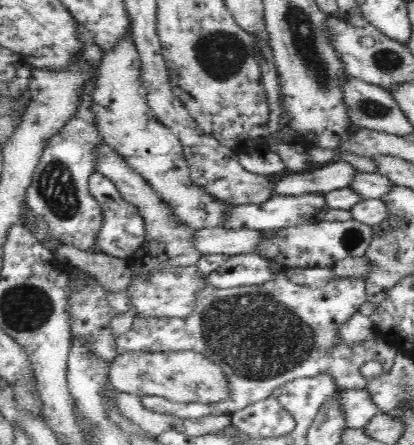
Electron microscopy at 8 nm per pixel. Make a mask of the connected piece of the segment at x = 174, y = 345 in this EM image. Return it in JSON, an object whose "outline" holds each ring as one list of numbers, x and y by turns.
{"outline":[[284,272,277,273,275,279,267,283,219,289,207,283,195,299,195,309,187,317,147,317,136,314,131,329,116,337,118,351,123,352,176,352,193,350,203,353,211,361,218,363,227,375,230,386,229,399,219,403,177,403,163,397,143,396,143,407,173,415,181,419,199,419,207,415,231,415,247,405,253,405,271,396,273,391,283,385,293,386,301,378,319,377,329,374,337,388,345,390,363,390,367,388,368,380,361,374,361,367,368,361,377,361,387,373,394,365,398,350,388,341,377,341,375,347,363,347,364,340,359,343,347,344,341,338,341,329,351,315,367,301,366,282,356,277,335,279,319,287,309,287,293,283]]}

